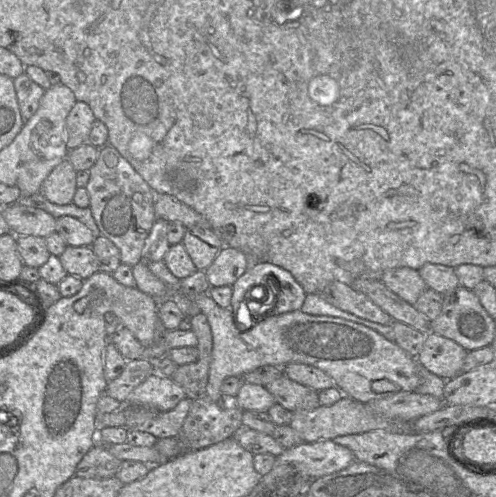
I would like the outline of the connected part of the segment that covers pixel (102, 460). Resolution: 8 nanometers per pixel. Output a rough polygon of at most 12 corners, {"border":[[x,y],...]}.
{"border":[[97,442],[78,463],[75,475],[116,475],[121,462]]}

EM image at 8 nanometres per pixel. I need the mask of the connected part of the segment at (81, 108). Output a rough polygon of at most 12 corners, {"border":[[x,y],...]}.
{"border":[[76,100],[66,118],[68,151],[88,142],[96,118]]}

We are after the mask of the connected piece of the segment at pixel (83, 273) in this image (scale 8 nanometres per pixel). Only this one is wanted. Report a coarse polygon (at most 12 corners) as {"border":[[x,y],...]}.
{"border":[[67,245],[59,260],[82,280],[99,271],[91,246]]}

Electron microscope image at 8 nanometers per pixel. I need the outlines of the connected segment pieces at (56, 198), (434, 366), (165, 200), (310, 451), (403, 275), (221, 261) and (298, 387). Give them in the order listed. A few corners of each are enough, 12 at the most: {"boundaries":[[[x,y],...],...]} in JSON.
{"boundaries":[[[66,158],[39,192],[54,204],[73,203],[76,170]],[[429,332],[417,363],[446,381],[462,372],[467,353]],[[155,193],[157,218],[186,229],[210,227],[201,214],[167,194]],[[333,440],[303,442],[276,459],[295,465],[311,480],[355,461]],[[416,269],[386,270],[381,281],[414,305],[427,285]],[[224,246],[205,269],[210,287],[232,286],[251,265]],[[285,374],[265,385],[290,412],[320,406],[319,392]]]}

